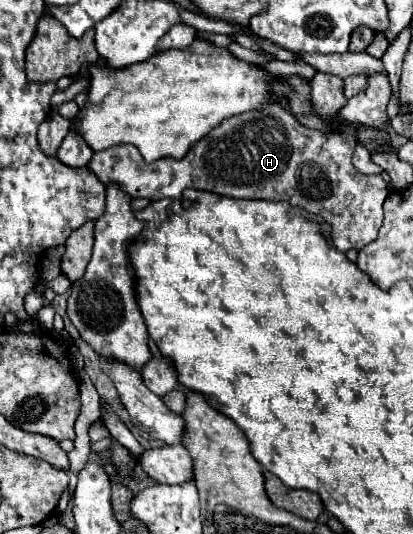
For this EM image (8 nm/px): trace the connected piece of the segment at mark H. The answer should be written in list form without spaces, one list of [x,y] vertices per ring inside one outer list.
[[[265,104],[259,110],[243,112],[239,116],[231,116],[223,120],[217,128],[213,128],[207,136],[203,136],[197,144],[189,148],[189,152],[181,158],[161,158],[161,180],[147,180],[141,170],[149,168],[145,160],[141,160],[141,154],[137,148],[129,144],[113,146],[101,152],[101,162],[105,162],[107,170],[111,174],[129,178],[129,180],[101,180],[101,184],[117,184],[123,192],[135,198],[147,198],[147,200],[161,200],[161,198],[179,198],[183,190],[195,188],[195,190],[209,190],[219,196],[231,196],[231,198],[247,198],[247,200],[287,200],[291,206],[301,206],[307,214],[317,214],[325,218],[331,226],[331,240],[337,246],[337,250],[347,252],[351,248],[361,250],[369,242],[377,238],[377,232],[383,224],[383,202],[389,194],[387,184],[381,176],[367,176],[361,174],[353,162],[353,150],[357,146],[357,140],[351,134],[341,132],[319,132],[309,130],[301,126],[291,112],[287,112],[279,104]]]

